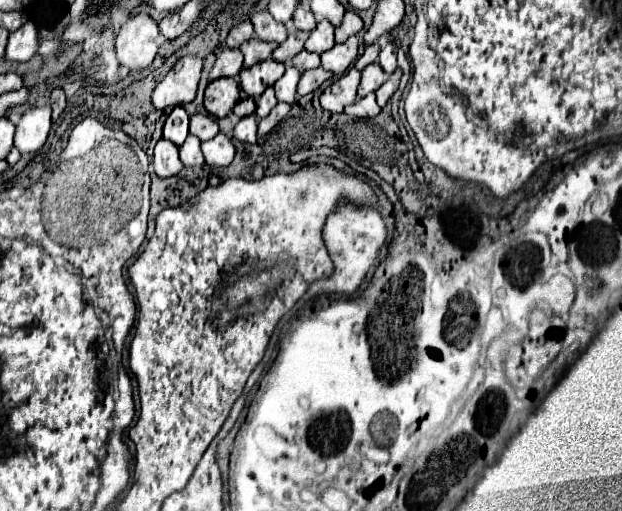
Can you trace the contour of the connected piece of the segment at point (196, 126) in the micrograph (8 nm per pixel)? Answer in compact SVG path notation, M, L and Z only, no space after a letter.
M192 115L190 117L190 133L200 137L200 141L208 141L218 135L218 123L206 115Z

